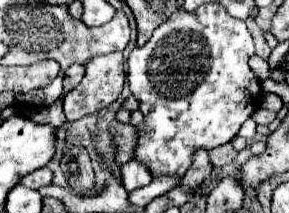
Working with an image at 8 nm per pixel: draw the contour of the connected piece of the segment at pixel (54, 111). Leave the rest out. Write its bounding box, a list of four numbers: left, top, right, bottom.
[31,93,66,127]

